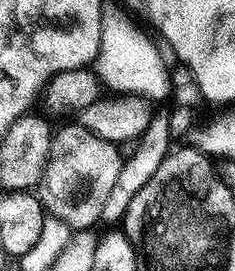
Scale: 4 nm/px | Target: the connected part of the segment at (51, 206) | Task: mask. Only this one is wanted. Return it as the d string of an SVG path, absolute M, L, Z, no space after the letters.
M79 123L68 125L60 129L50 141L50 152L48 160L43 162L44 178L38 181L38 196L41 205L51 216L62 219L73 231L81 229L92 229L103 215L103 204L106 197L113 190L114 183L118 180L120 166L122 164L122 153L113 142L102 139L97 133L91 133L88 128Z

